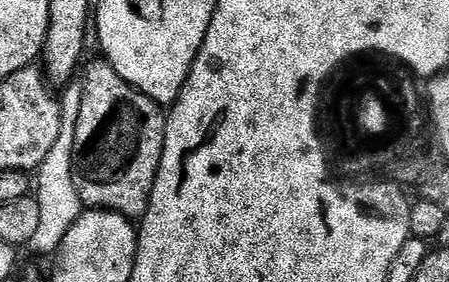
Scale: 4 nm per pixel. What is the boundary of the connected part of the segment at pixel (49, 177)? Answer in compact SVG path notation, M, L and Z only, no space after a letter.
M73 81L63 88L59 96L60 112L62 113L62 129L58 133L58 141L50 153L46 153L46 161L34 175L34 194L38 201L38 230L34 232L34 241L30 251L36 255L55 256L57 249L62 245L62 237L70 233L70 225L78 221L82 214L82 204L78 197L78 189L74 189L72 176L72 133L78 121L78 109L82 109L82 93L84 84Z

